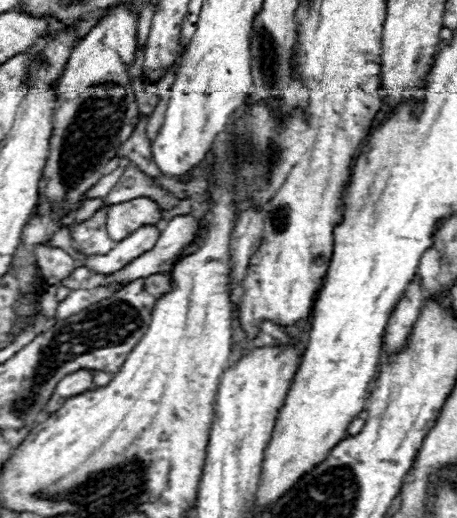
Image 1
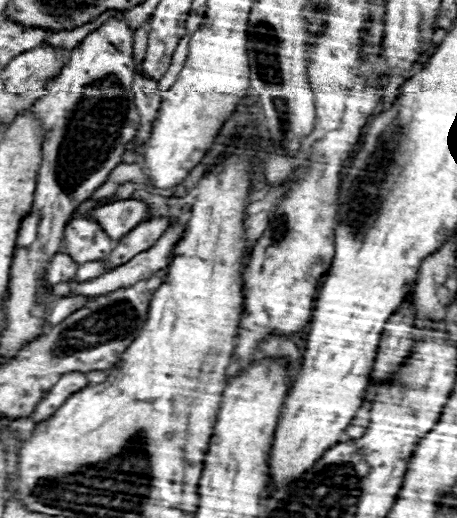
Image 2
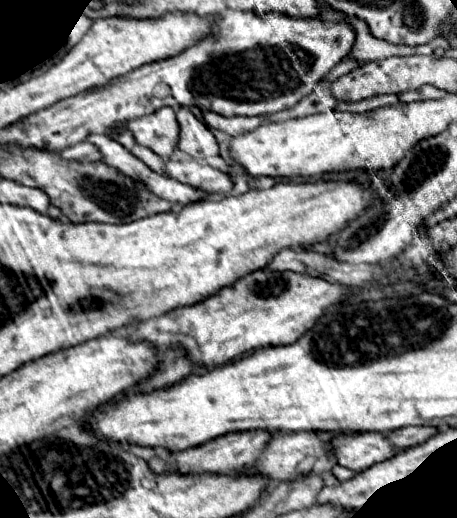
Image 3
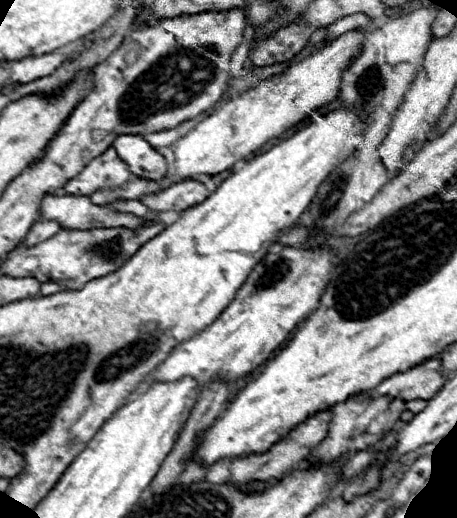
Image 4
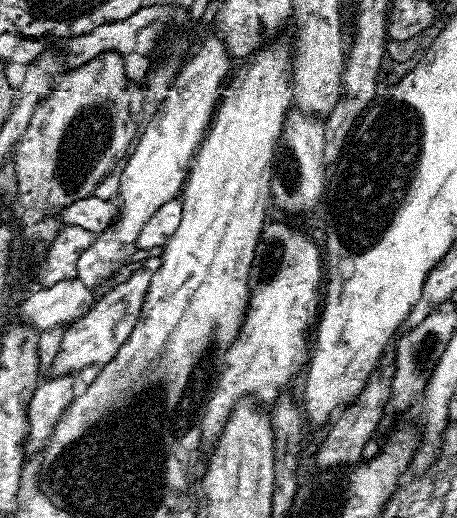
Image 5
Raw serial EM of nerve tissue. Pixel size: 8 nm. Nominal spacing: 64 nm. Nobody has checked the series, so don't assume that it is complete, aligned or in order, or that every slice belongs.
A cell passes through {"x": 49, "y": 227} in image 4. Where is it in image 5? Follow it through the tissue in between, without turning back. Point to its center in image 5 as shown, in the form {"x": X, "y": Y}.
{"x": 49, "y": 346}

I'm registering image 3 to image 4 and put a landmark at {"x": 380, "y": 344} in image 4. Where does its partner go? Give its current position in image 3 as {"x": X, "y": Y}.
{"x": 330, "y": 400}

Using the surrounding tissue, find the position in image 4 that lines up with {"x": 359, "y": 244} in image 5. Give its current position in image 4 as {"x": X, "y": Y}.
{"x": 349, "y": 312}

